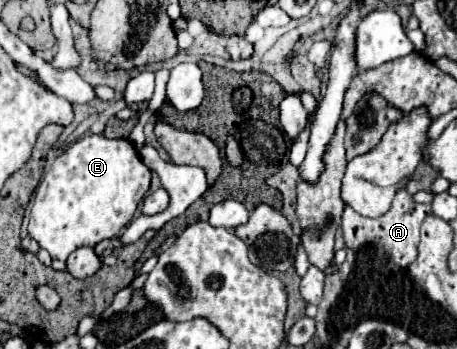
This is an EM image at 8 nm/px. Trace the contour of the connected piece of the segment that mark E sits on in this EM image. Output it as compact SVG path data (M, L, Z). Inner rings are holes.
M88 135L68 147L60 157L56 157L52 169L42 177L34 193L28 233L32 239L38 241L40 247L44 247L52 255L52 259L66 261L66 257L78 247L94 247L98 241L112 239L114 235L118 235L132 221L138 203L150 189L150 179L152 171L142 163L136 147L128 139Z

